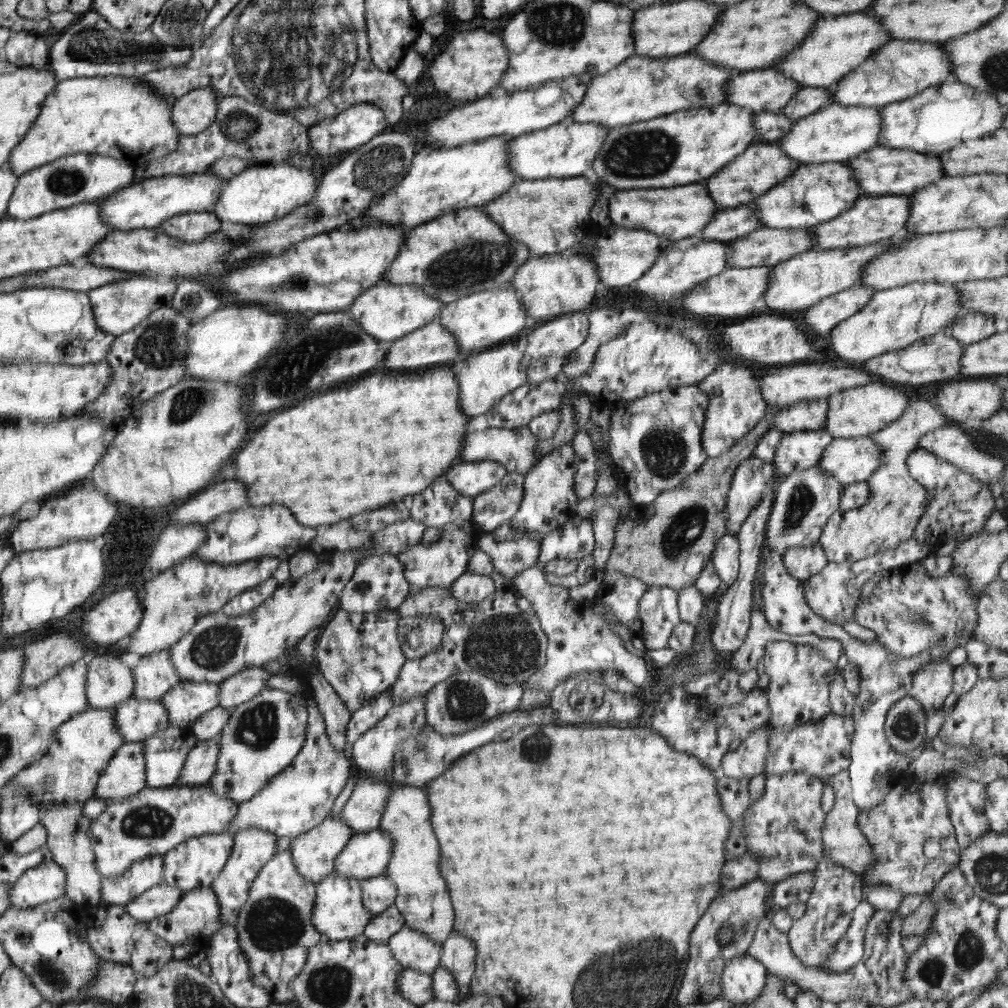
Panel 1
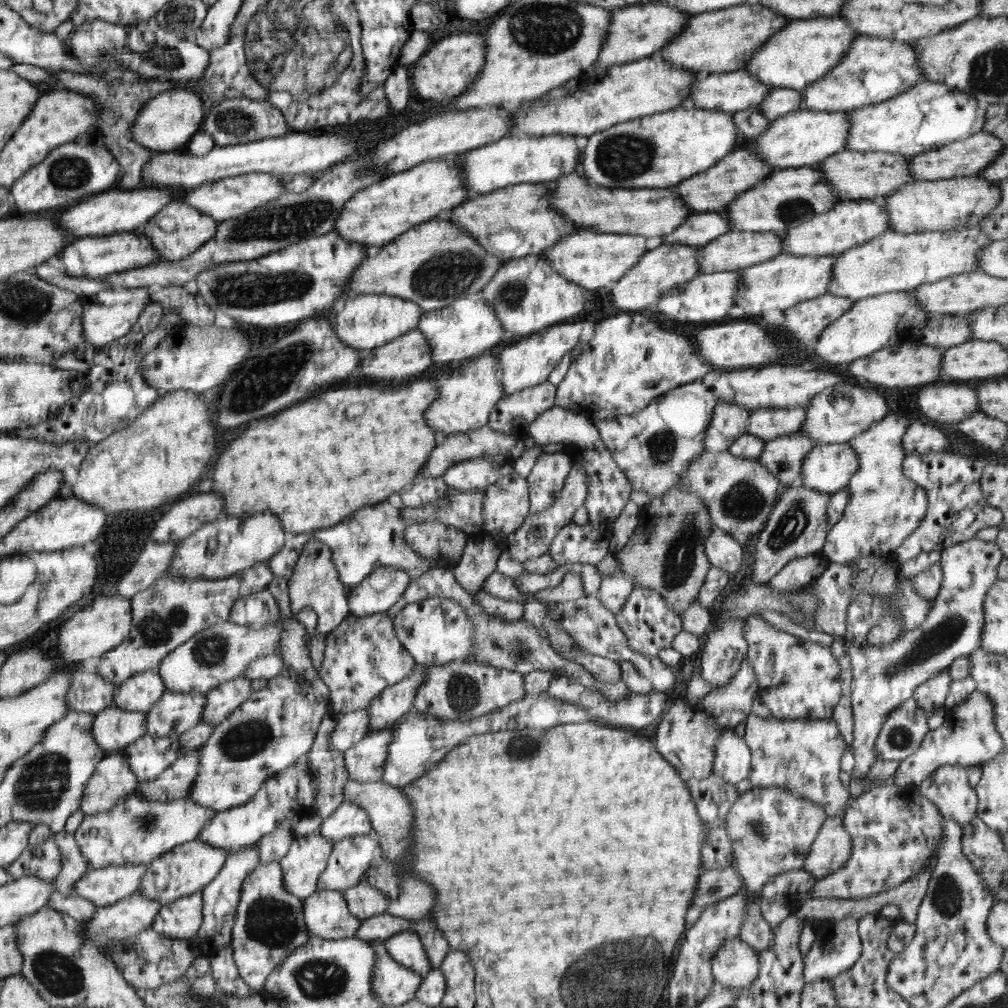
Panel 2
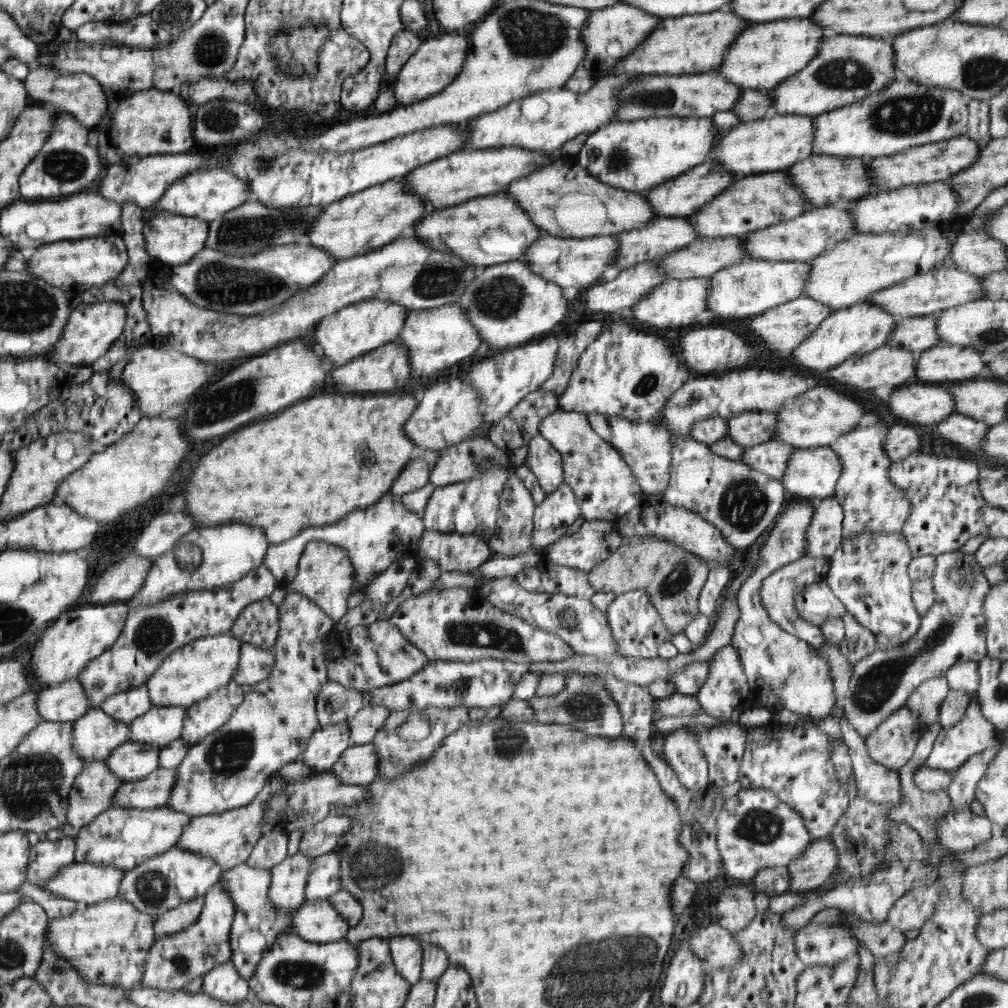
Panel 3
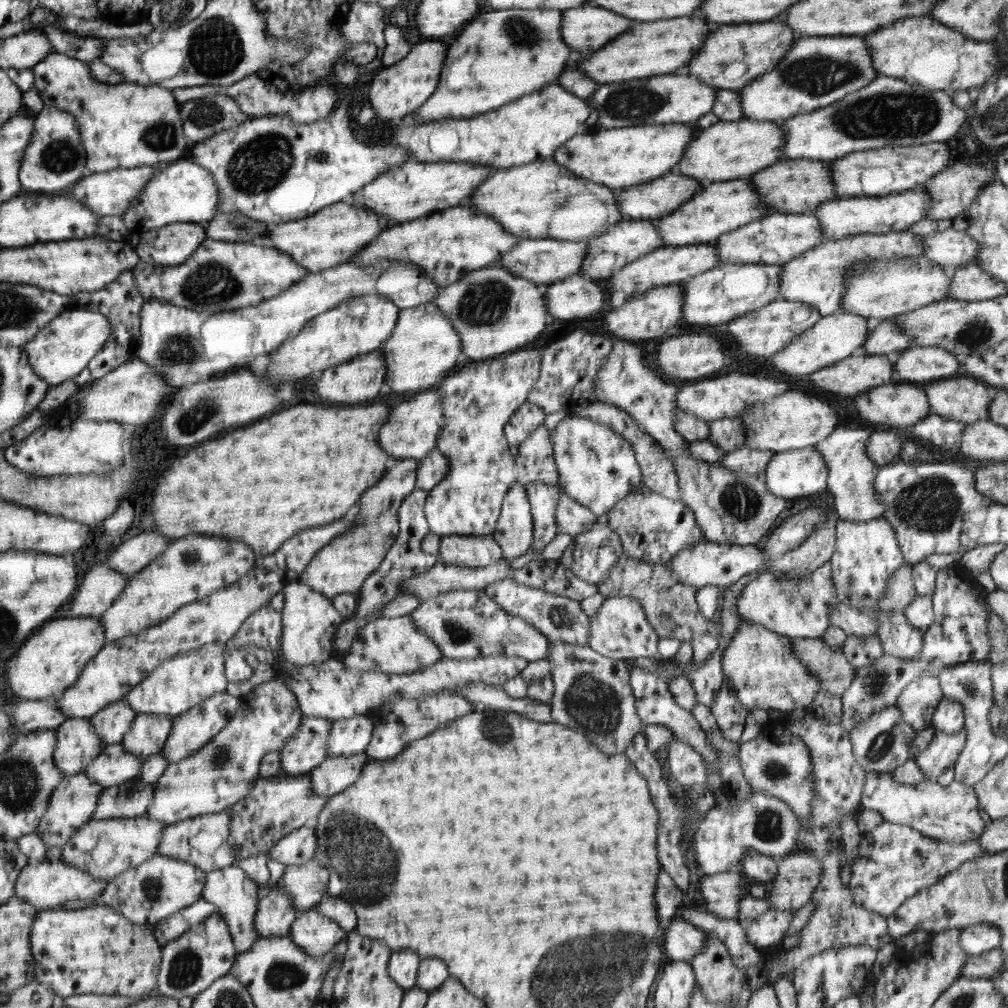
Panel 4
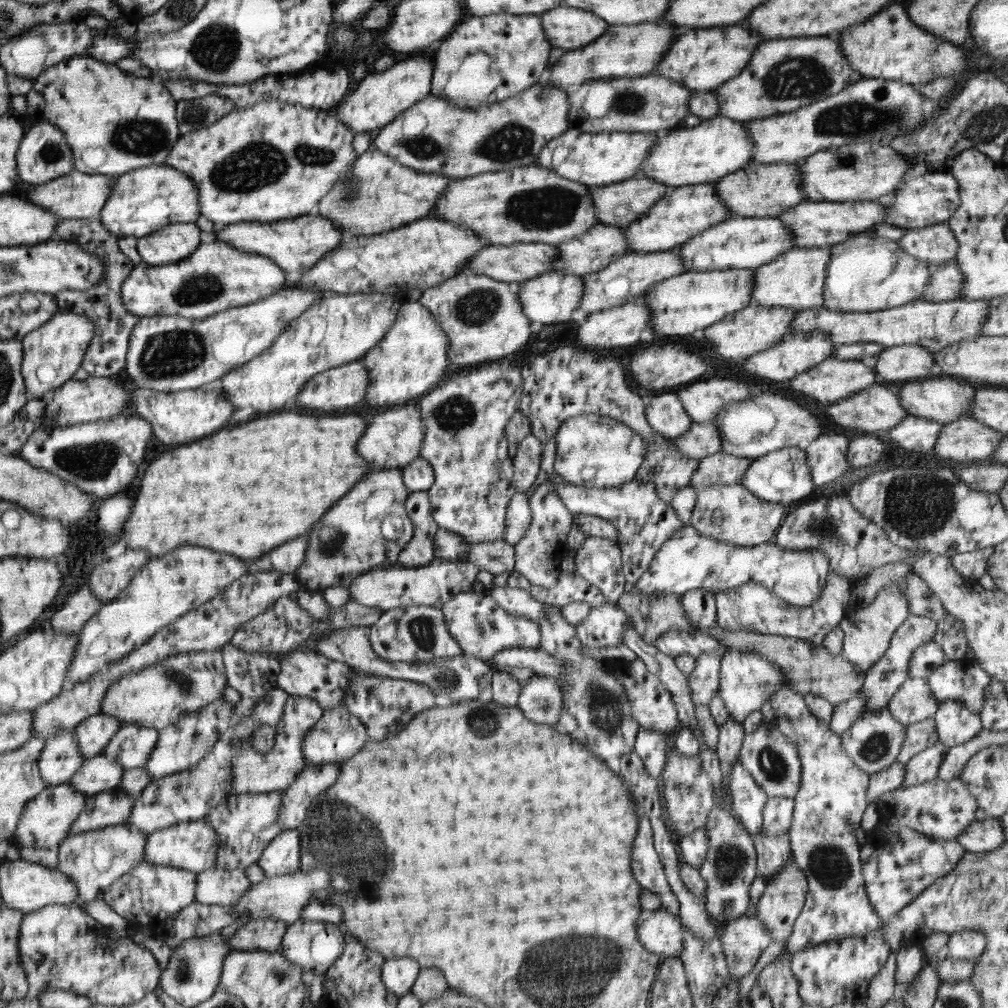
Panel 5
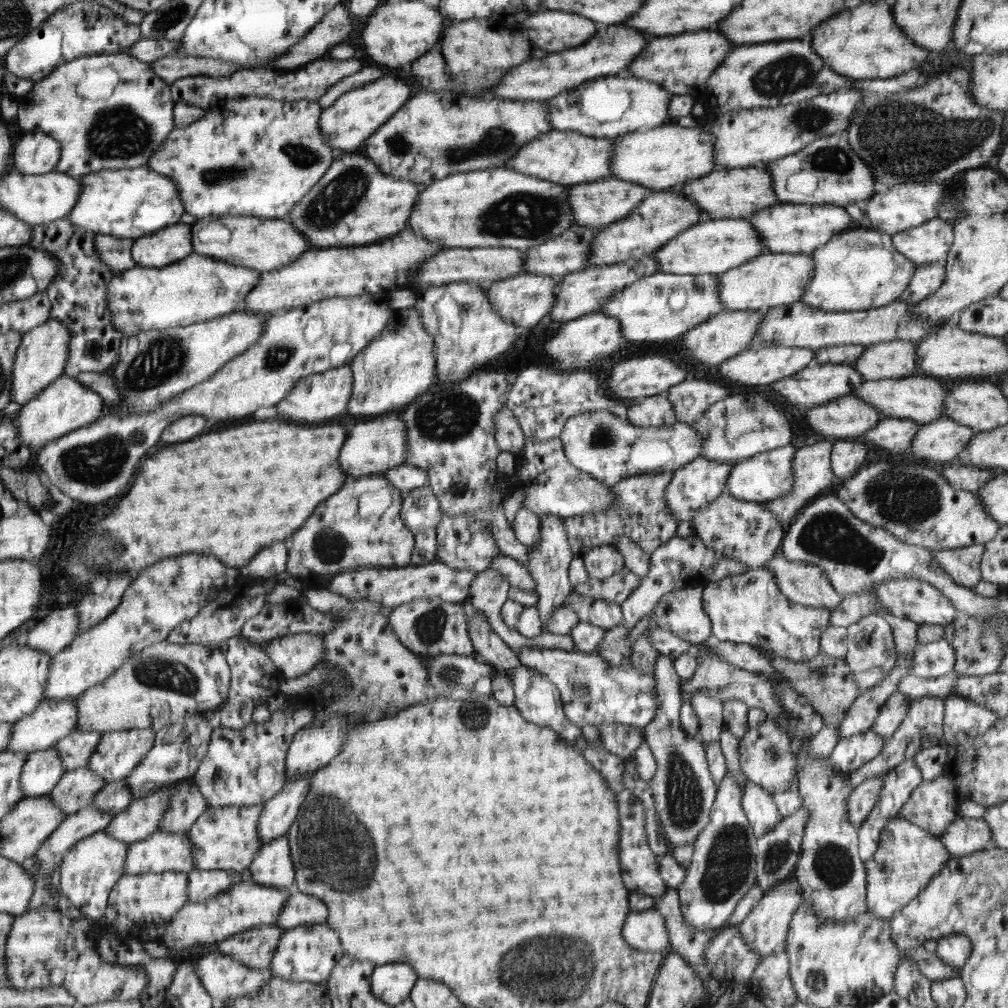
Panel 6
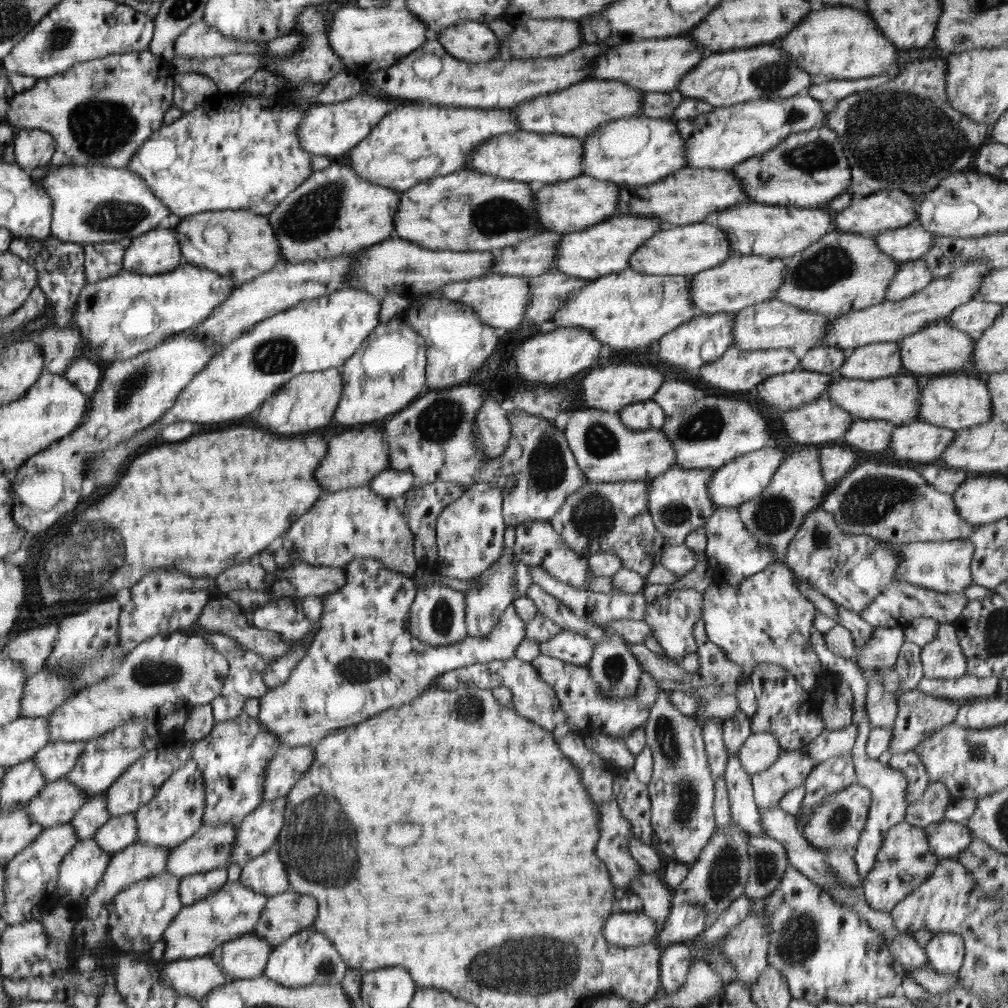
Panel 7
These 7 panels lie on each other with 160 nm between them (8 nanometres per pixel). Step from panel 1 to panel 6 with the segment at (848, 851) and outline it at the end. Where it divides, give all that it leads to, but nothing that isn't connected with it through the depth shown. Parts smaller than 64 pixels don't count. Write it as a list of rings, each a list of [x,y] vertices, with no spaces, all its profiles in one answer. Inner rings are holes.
[[[791,876],[763,893],[763,897],[750,911],[750,914],[738,924],[739,931],[743,936],[742,940],[748,944],[750,951],[756,952],[763,959],[783,947],[792,917],[803,899],[803,892],[798,880]]]

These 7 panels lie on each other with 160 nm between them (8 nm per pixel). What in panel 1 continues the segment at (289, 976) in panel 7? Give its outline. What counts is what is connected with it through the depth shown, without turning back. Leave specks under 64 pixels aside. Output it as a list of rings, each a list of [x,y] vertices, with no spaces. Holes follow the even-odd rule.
[[[331,874],[317,885],[317,898],[313,908],[313,923],[327,940],[342,941],[363,934],[372,914],[365,908],[361,881],[350,876]]]

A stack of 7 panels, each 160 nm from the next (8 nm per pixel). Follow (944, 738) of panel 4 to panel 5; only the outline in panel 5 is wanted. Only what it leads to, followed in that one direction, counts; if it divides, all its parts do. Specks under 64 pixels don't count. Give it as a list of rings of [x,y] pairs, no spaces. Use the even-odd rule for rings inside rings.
[[[939,740],[916,753],[905,764],[905,779],[900,787],[922,784],[939,776],[939,768],[951,748]]]

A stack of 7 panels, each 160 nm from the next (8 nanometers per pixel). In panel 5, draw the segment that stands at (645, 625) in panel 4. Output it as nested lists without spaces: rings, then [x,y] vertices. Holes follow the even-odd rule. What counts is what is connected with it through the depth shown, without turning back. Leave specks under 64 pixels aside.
[[[604,603],[597,606],[598,608],[591,608],[588,617],[577,624],[576,636],[580,639],[583,646],[590,648],[612,648],[625,640],[625,631],[627,626],[633,628],[633,621],[626,616],[626,612],[622,611],[618,603]]]

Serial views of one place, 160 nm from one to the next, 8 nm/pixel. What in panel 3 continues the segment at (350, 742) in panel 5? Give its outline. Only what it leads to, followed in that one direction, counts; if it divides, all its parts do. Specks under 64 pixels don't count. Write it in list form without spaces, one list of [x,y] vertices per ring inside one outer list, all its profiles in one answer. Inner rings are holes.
[[[369,704],[368,707],[358,710],[357,714],[348,721],[352,732],[352,746],[372,742],[388,716],[390,716],[390,709],[382,705]]]

